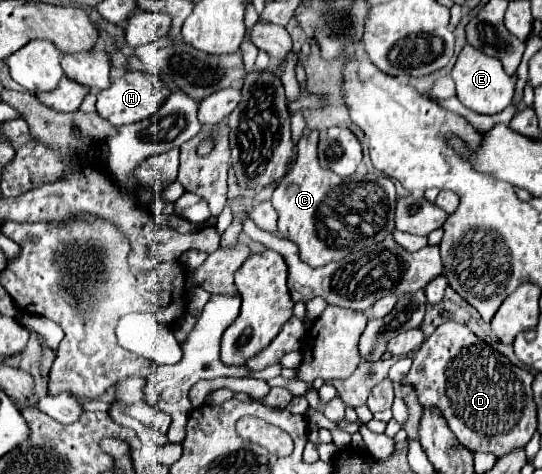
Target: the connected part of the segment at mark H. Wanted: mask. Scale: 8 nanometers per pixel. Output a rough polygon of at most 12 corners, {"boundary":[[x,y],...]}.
{"boundary":[[126,71],[98,93],[112,125],[152,117],[170,89],[156,75]]}

